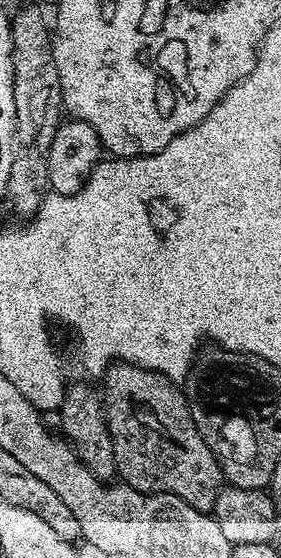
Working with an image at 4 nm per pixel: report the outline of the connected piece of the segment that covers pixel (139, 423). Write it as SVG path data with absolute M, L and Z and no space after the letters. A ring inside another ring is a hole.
M120 361L109 366L104 381L104 413L114 449L117 477L141 494L175 494L180 496L180 500L192 504L192 508L213 511L214 501L224 486L224 475L218 459L214 457L192 420L190 403L187 402L185 393L158 371L145 370L133 366L131 362Z

